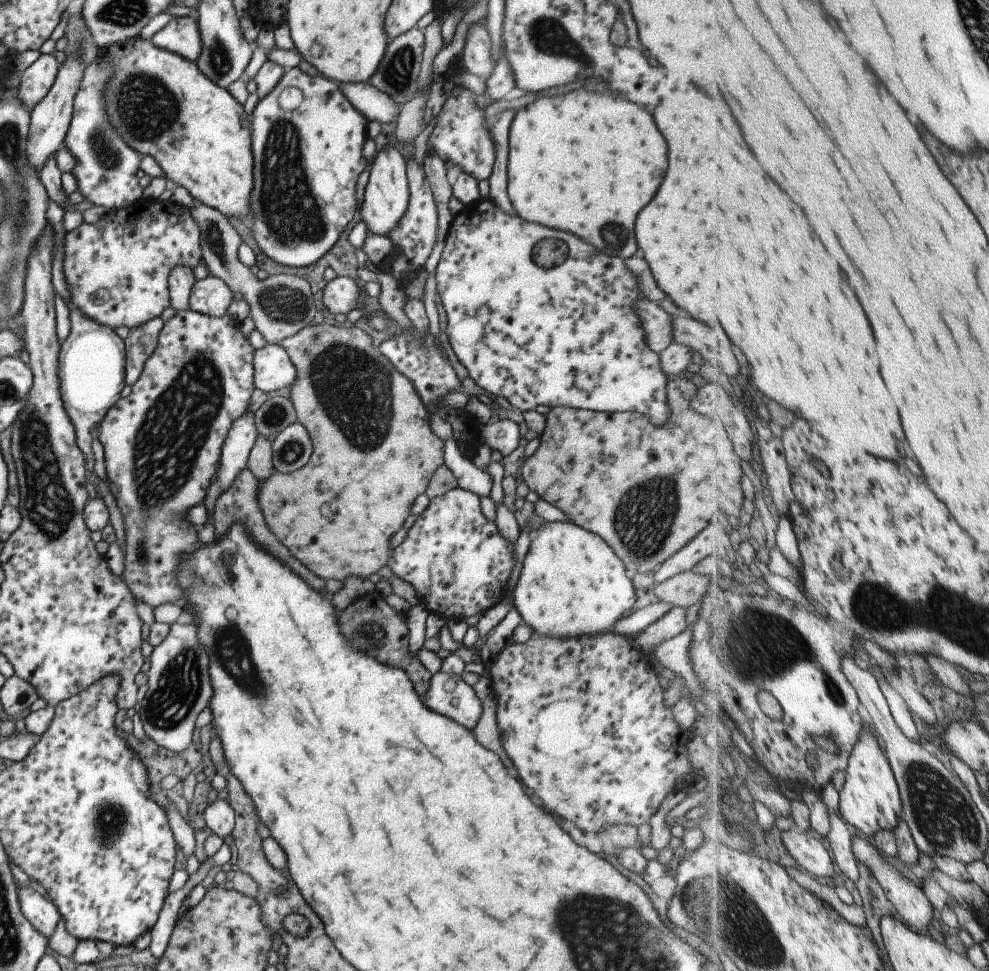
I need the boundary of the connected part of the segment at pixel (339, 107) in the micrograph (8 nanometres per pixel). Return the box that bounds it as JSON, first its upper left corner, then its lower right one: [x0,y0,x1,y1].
[249,67,370,268]

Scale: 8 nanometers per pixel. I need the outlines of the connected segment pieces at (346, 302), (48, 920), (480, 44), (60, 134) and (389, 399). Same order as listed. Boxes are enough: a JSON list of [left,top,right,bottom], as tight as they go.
[[324,277,363,314],[16,885,61,939],[460,22,497,80],[25,56,86,175],[257,324,445,580]]

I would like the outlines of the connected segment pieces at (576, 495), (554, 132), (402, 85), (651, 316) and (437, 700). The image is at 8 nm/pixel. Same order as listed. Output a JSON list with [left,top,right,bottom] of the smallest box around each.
[[522,377,749,574],[507,88,668,260],[370,27,425,108],[633,298,674,354],[424,670,483,730]]

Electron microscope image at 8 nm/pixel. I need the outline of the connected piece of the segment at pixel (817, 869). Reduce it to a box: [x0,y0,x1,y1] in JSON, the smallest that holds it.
[782,827,836,878]

